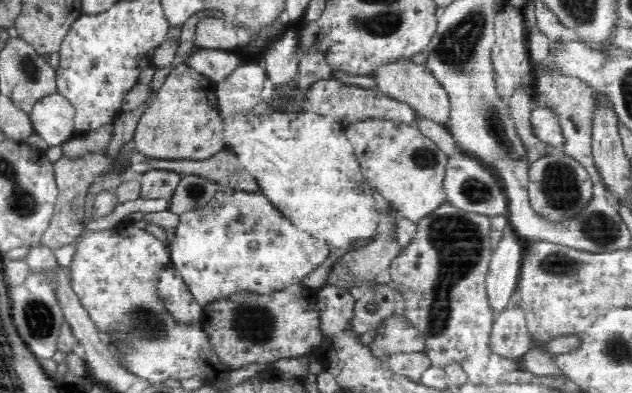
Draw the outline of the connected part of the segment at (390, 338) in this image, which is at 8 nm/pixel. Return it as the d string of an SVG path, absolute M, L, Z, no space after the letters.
M396 312L387 316L377 328L377 336L369 345L371 353L381 362L400 353L422 353L425 350L425 336L414 325Z

